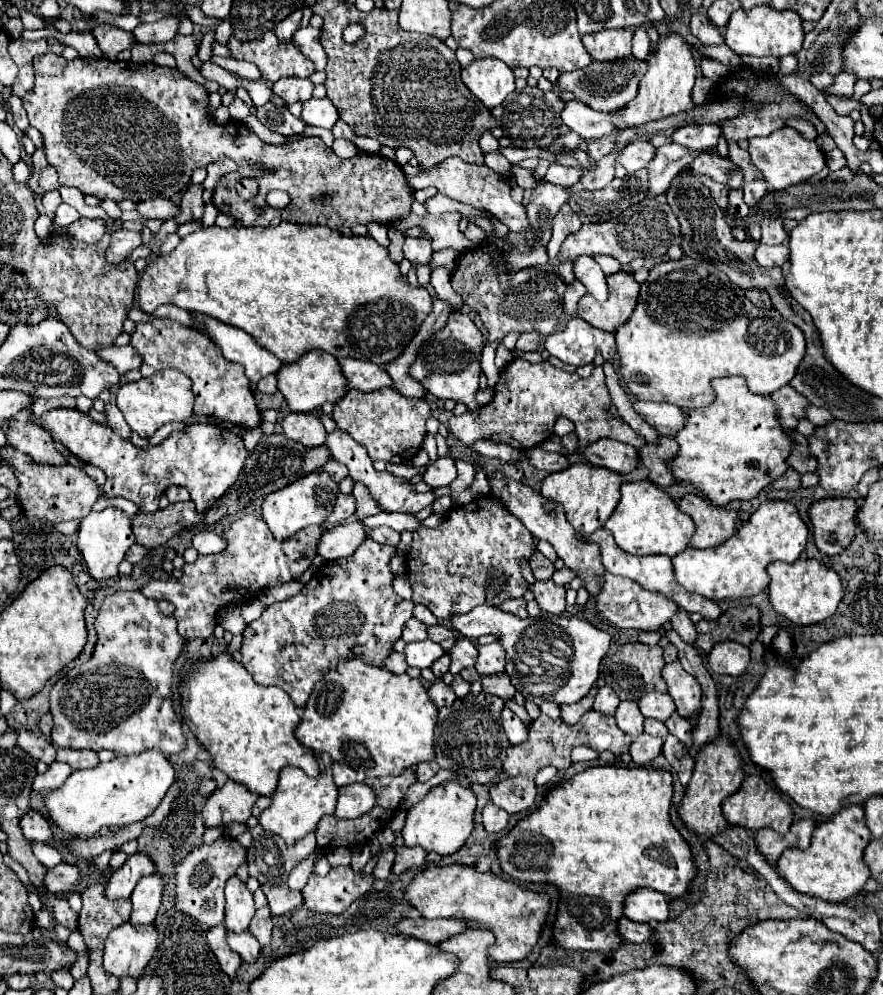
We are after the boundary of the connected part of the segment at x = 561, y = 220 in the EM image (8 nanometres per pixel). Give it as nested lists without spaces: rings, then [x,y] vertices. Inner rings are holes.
[[[568,203],[562,205],[562,209],[558,211],[558,215],[554,217],[554,223],[552,223],[552,239],[550,239],[550,243],[548,243],[546,247],[548,259],[550,259],[552,265],[558,265],[556,255],[558,255],[558,251],[560,251],[562,241],[564,241],[570,233],[578,231],[578,227],[582,227],[578,215],[572,213],[572,209],[568,207]]]

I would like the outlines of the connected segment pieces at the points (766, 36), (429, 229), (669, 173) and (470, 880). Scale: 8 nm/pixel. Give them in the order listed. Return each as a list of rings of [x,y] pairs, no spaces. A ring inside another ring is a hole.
[[[758,5],[750,11],[738,9],[732,13],[728,25],[726,25],[726,45],[744,55],[758,55],[758,57],[784,57],[790,53],[800,51],[804,29],[802,19],[794,11],[776,11],[766,5]]]
[[[410,213],[404,219],[398,219],[398,223],[394,223],[394,227],[398,231],[406,231],[408,227],[418,225],[434,241],[434,251],[452,248],[459,253],[463,253],[468,249],[472,249],[472,242],[467,240],[465,235],[458,229],[460,219],[462,219],[460,213],[442,213],[442,215],[436,215],[436,217],[432,217],[432,215],[418,217],[418,215]]]
[[[668,143],[662,145],[656,151],[656,157],[648,163],[648,191],[646,197],[658,197],[660,193],[666,193],[666,189],[670,187],[670,181],[674,179],[674,175],[686,167],[686,157],[696,157],[698,153],[694,151],[686,151],[684,147],[676,145],[676,143]]]
[[[430,865],[422,873],[414,877],[414,881],[406,889],[406,901],[410,901],[412,907],[416,907],[426,919],[436,919],[436,917],[458,917],[468,921],[472,927],[484,927],[490,929],[496,935],[496,943],[490,947],[490,957],[496,963],[514,963],[522,961],[528,957],[528,953],[534,949],[534,945],[540,939],[542,927],[546,925],[548,913],[550,913],[550,895],[546,893],[534,893],[528,889],[518,887],[512,881],[500,879],[492,873],[480,873],[476,867],[470,865]]]

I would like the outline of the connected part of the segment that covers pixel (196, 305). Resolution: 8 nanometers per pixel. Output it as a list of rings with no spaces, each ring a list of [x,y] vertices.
[[[282,221],[280,225],[274,227],[228,227],[222,229],[218,225],[212,227],[202,227],[200,231],[194,231],[190,235],[186,235],[180,245],[168,253],[168,255],[160,255],[154,257],[150,265],[146,265],[140,281],[138,281],[138,303],[142,311],[156,311],[162,303],[174,303],[182,309],[188,311],[198,311],[202,315],[212,315],[214,319],[226,323],[226,325],[234,325],[238,329],[244,329],[246,333],[250,333],[262,347],[266,347],[268,351],[272,351],[278,359],[282,359],[284,363],[294,363],[298,361],[304,351],[312,351],[312,349],[322,349],[334,357],[354,357],[354,359],[362,359],[362,361],[370,361],[376,365],[386,365],[390,361],[394,361],[412,341],[412,337],[416,335],[420,323],[426,319],[426,315],[432,309],[432,297],[426,289],[418,289],[418,287],[410,287],[408,283],[402,281],[398,265],[390,261],[388,257],[388,249],[380,247],[372,237],[360,237],[360,235],[342,235],[340,231],[334,231],[330,227],[320,227],[320,225],[296,225],[296,223],[286,223]]]

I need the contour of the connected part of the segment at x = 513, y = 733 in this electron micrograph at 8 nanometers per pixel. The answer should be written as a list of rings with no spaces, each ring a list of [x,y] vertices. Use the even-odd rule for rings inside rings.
[[[508,707],[502,709],[502,727],[504,727],[506,735],[508,735],[510,745],[522,745],[528,739],[526,725]]]

